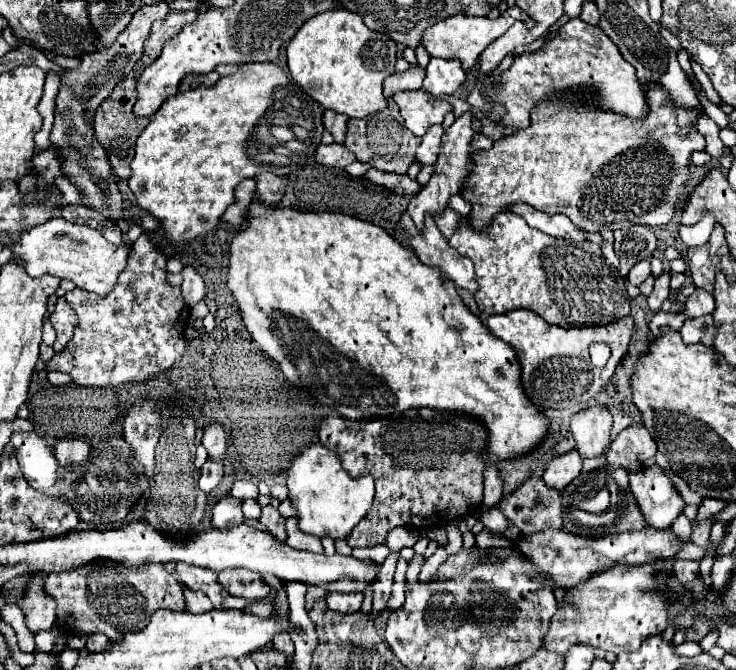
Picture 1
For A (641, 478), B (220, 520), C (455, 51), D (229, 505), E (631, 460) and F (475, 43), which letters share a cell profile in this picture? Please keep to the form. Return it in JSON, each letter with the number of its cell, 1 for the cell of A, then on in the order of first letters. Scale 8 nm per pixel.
{"A":1,"B":2,"C":3,"D":2,"E":4,"F":3}

